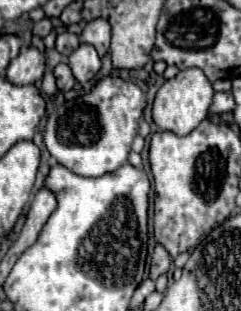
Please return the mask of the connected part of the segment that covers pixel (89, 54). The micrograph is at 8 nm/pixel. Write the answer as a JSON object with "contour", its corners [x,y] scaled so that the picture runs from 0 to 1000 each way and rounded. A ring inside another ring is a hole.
{"contour":[[[349,138],[282,183],[282,209],[290,209],[315,260],[340,273],[382,260],[423,215],[398,158],[382,145],[349,145]]]}

